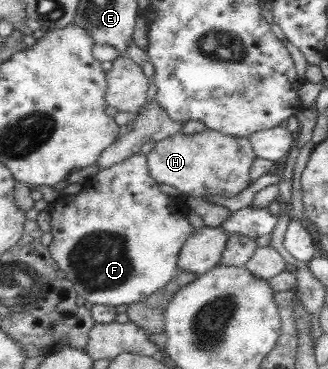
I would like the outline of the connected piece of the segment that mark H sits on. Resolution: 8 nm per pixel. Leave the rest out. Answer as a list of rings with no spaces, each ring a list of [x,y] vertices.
[[[208,128],[194,134],[184,134],[183,132],[173,133],[160,141],[145,155],[148,174],[156,183],[164,183],[177,189],[182,197],[185,195],[202,198],[204,195],[212,197],[232,197],[246,189],[250,184],[248,169],[257,157],[250,146],[247,137],[236,137],[226,135]]]

